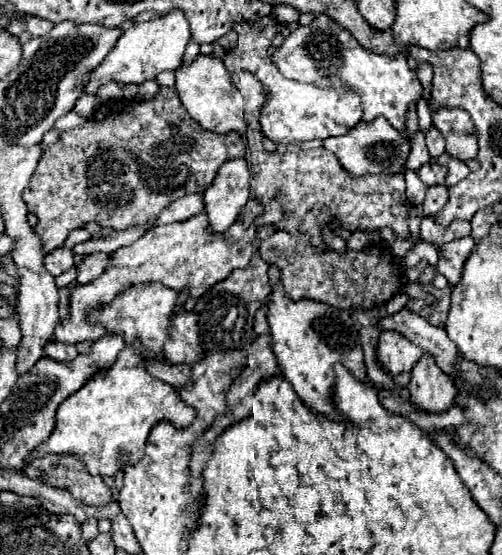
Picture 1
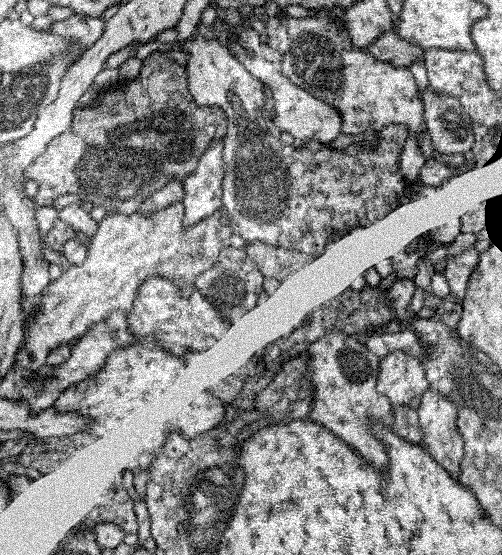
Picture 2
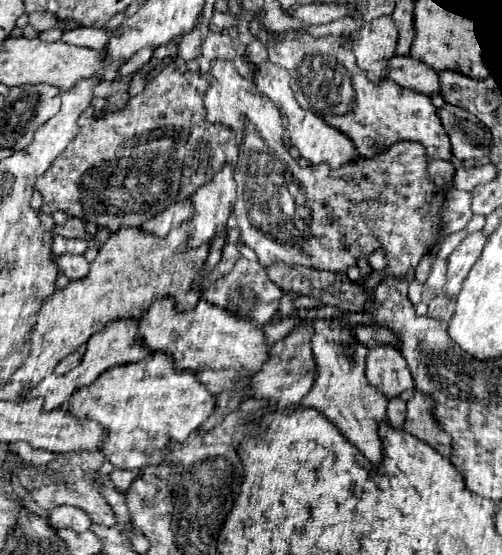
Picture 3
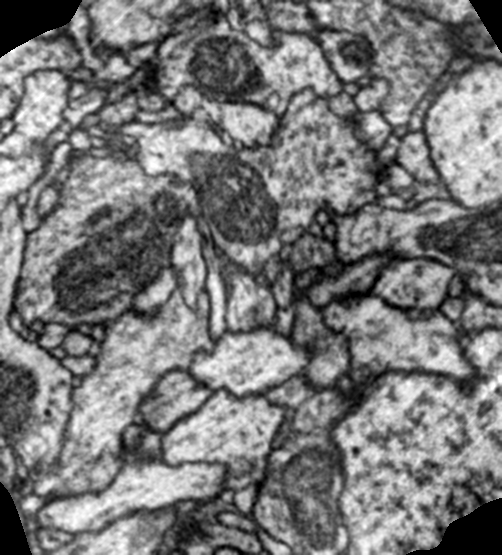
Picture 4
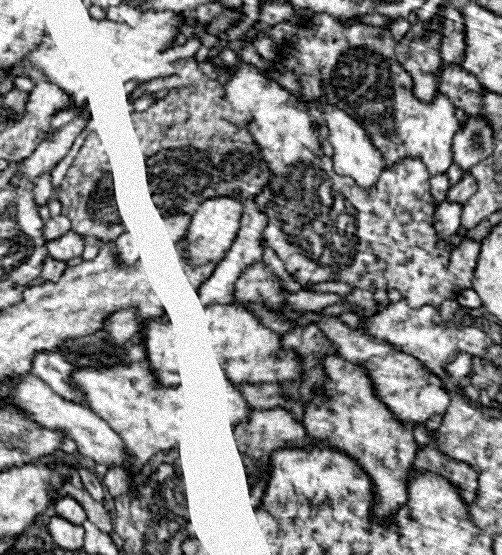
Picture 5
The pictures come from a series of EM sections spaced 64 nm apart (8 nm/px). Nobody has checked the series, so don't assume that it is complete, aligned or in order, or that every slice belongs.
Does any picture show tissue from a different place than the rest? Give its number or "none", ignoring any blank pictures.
none

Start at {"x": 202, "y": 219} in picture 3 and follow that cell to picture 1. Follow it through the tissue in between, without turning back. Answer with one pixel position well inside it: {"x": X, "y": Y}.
{"x": 226, "y": 197}

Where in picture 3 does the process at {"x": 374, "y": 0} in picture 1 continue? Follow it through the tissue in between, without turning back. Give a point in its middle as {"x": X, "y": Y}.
{"x": 376, "y": 45}

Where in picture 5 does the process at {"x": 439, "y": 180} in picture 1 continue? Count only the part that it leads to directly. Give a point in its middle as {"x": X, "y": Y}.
{"x": 466, "y": 188}

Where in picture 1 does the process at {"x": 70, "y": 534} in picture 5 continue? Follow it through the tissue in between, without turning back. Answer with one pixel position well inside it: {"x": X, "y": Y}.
{"x": 103, "y": 549}

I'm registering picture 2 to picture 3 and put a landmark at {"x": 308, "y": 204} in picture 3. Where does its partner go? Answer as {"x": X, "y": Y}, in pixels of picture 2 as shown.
{"x": 294, "y": 185}

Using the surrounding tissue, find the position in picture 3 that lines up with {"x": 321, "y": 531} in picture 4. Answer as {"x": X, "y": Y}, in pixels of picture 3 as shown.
{"x": 197, "y": 541}

